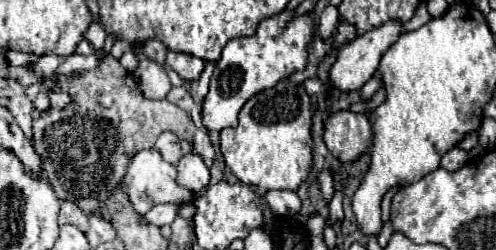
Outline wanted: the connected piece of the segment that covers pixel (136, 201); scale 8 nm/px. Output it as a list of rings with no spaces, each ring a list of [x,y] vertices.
[[[142,149],[134,155],[128,173],[124,177],[124,187],[128,193],[128,199],[134,207],[136,213],[144,215],[148,213],[152,207],[160,205],[160,203],[174,203],[174,205],[184,205],[184,203],[192,203],[194,201],[194,193],[188,189],[180,189],[180,185],[176,185],[176,167],[170,165],[168,161],[164,161],[164,157],[160,155],[158,149]]]

